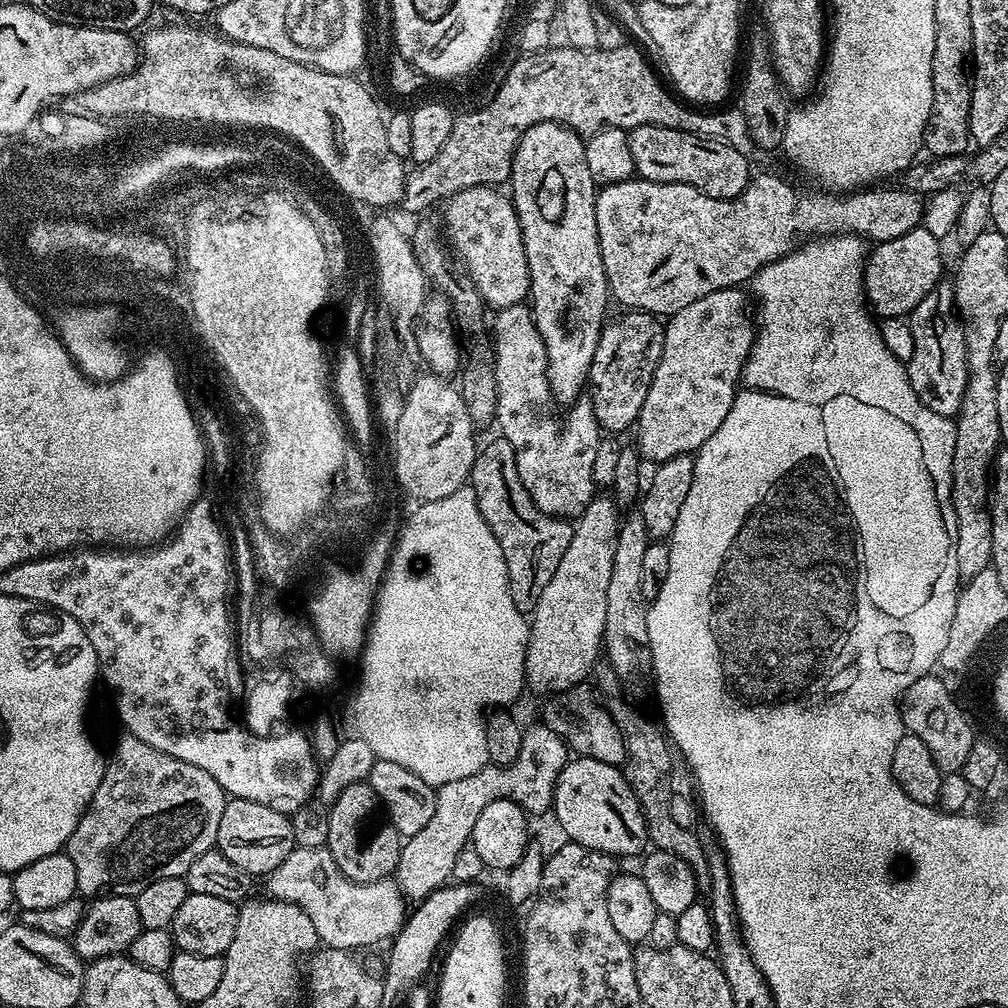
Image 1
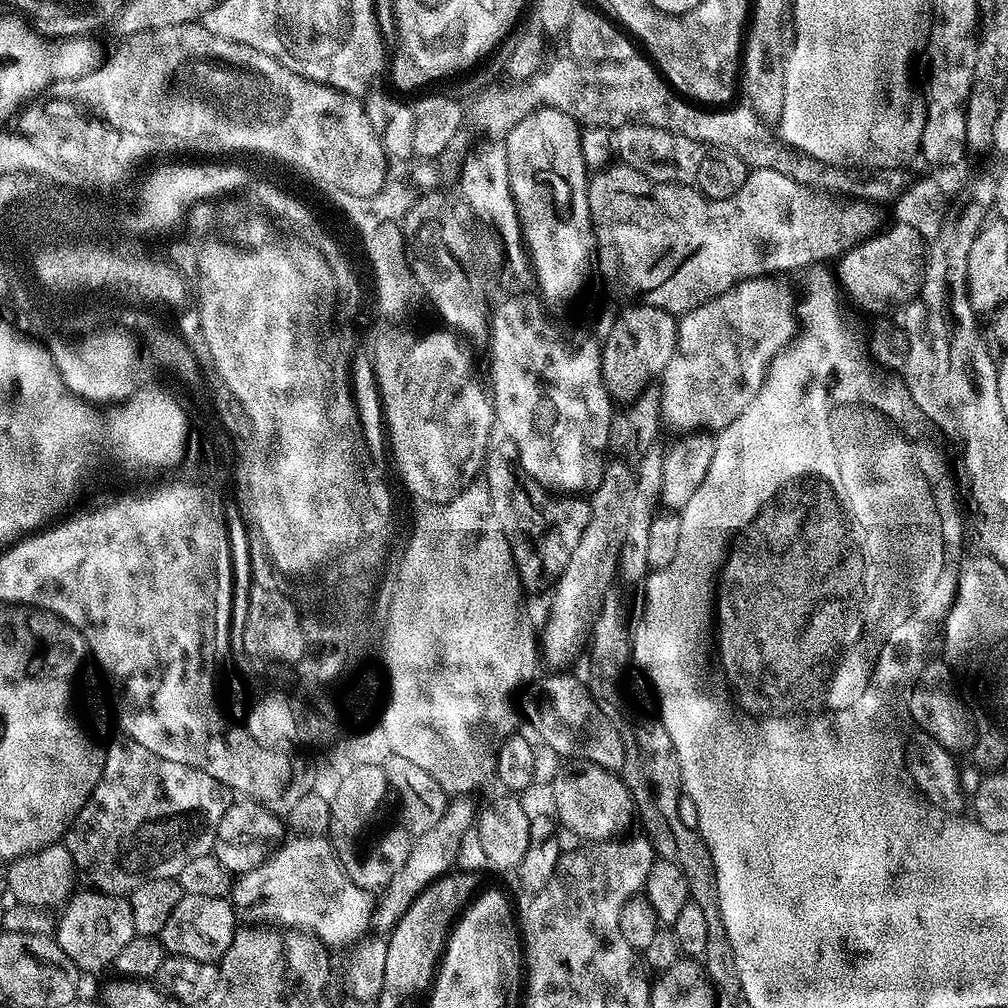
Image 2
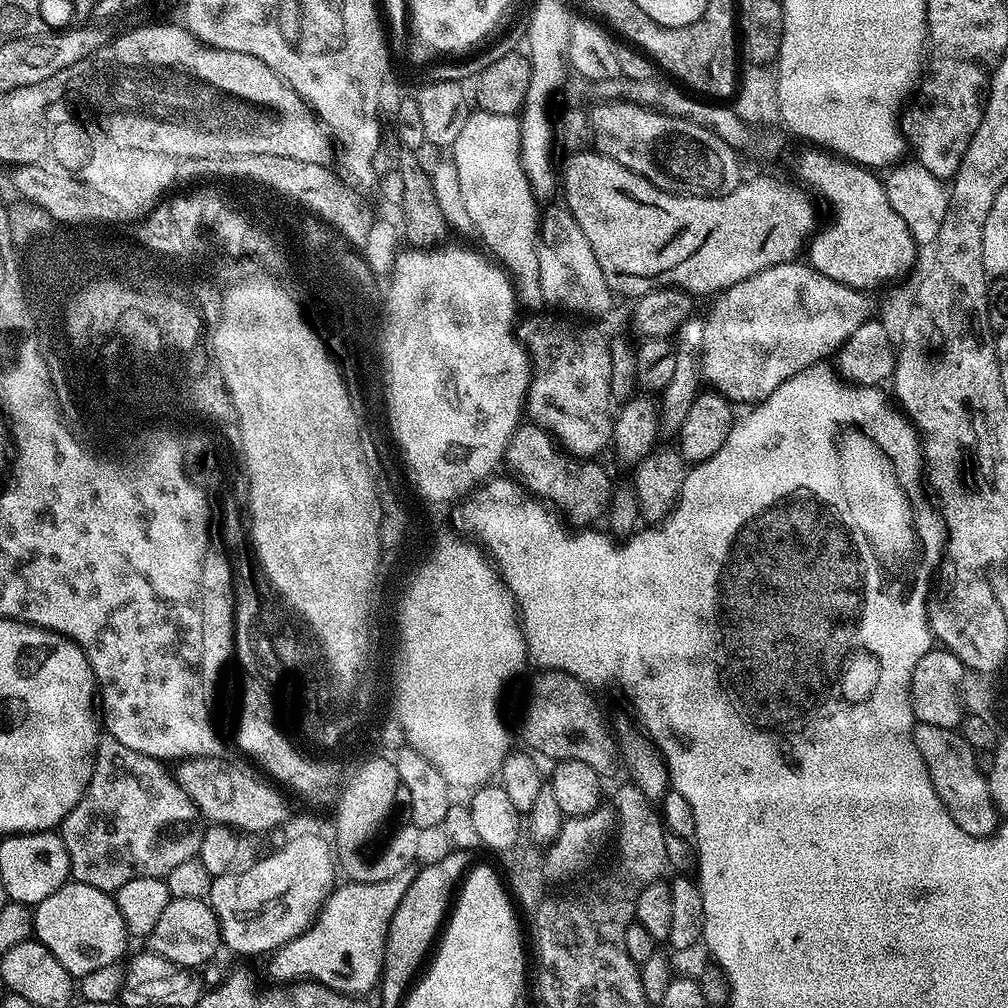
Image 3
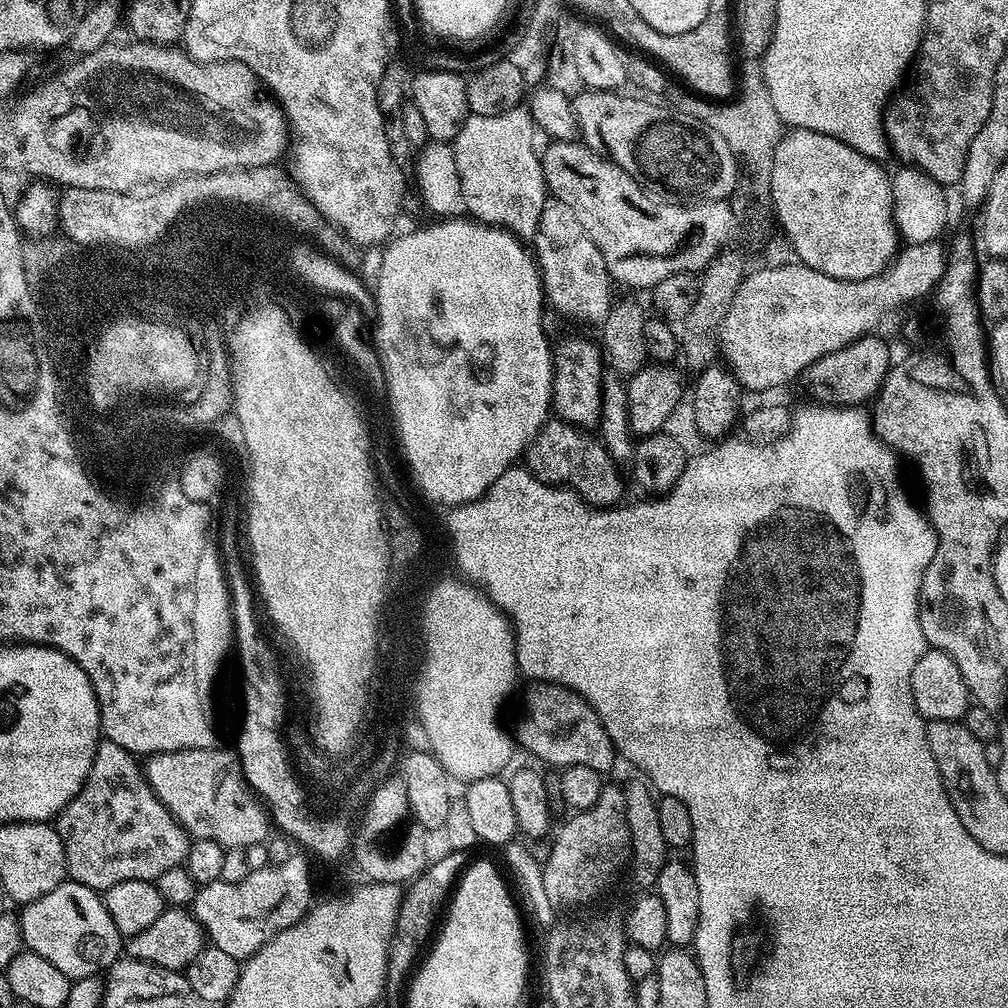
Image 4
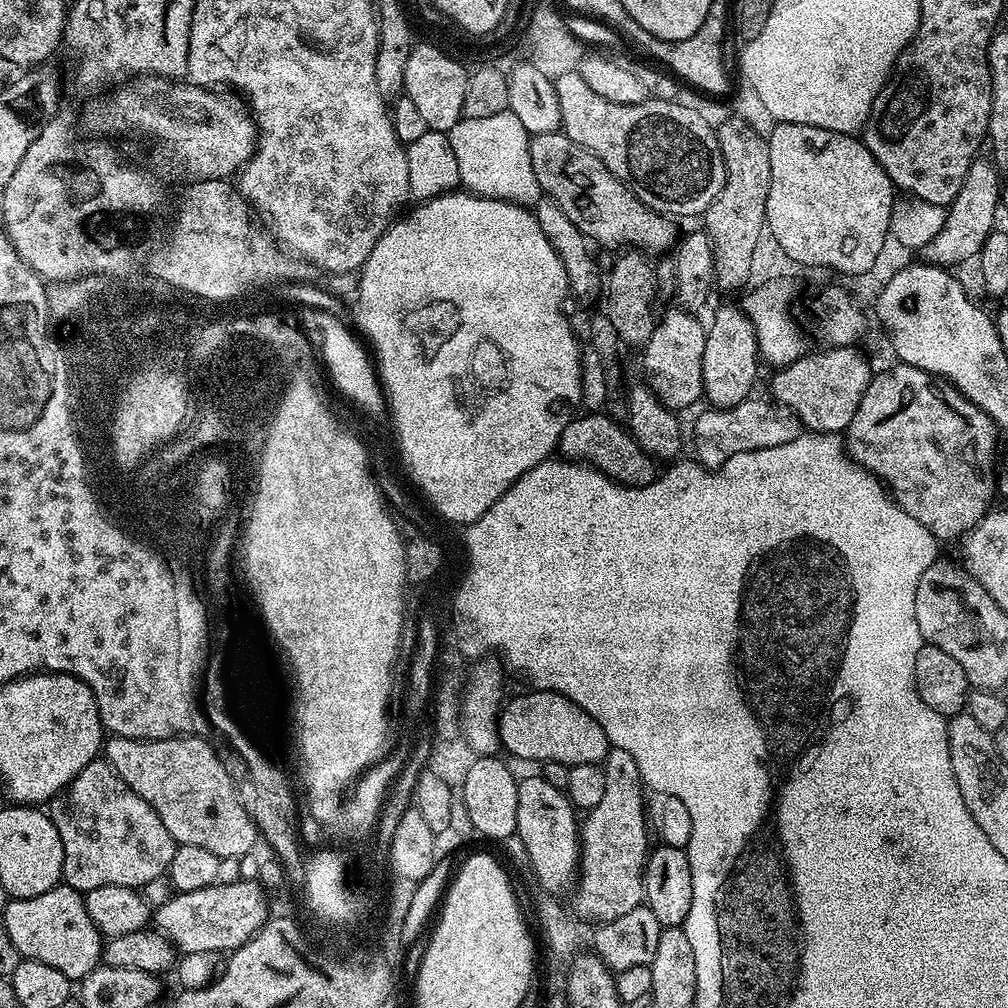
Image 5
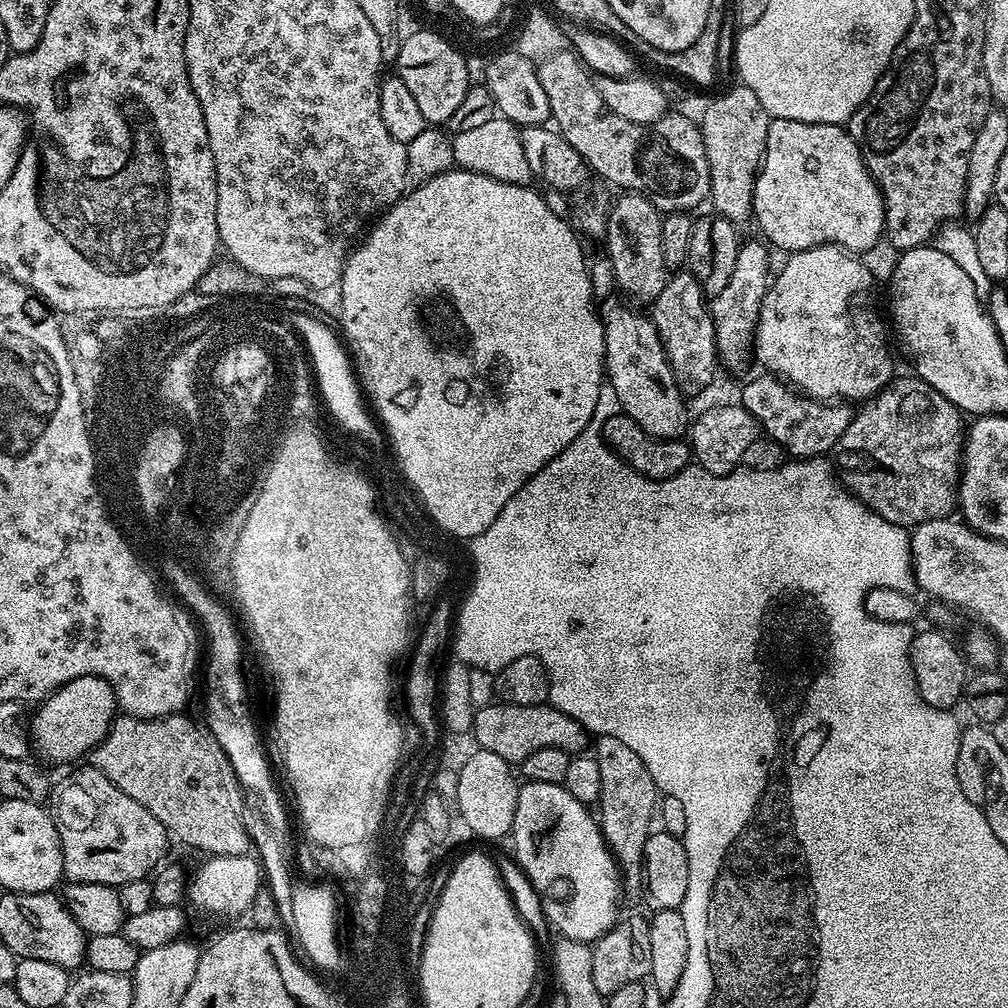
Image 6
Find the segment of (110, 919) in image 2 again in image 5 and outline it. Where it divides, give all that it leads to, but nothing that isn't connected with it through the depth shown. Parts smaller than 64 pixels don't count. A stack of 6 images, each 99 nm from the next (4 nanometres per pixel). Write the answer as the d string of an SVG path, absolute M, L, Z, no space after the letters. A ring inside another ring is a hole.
M63 882L46 890L46 894L38 894L34 898L9 899L8 905L2 910L2 916L2 927L6 934L10 934L10 942L14 942L14 946L25 960L46 962L46 966L62 970L62 974L66 974L66 978L73 982L83 980L86 974L90 974L101 963L105 941L86 910L84 896Z

